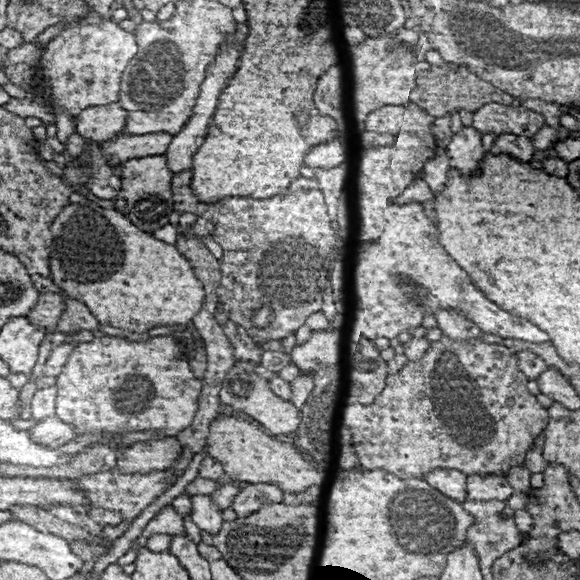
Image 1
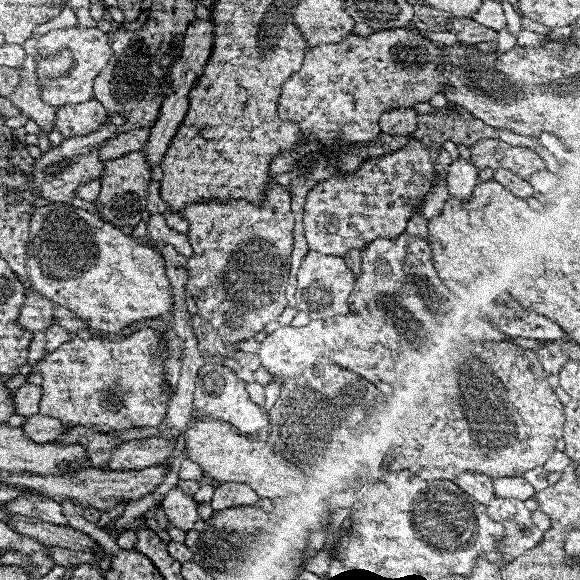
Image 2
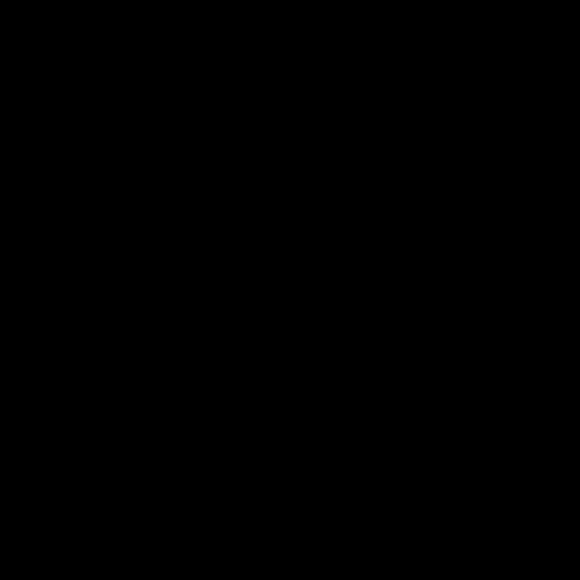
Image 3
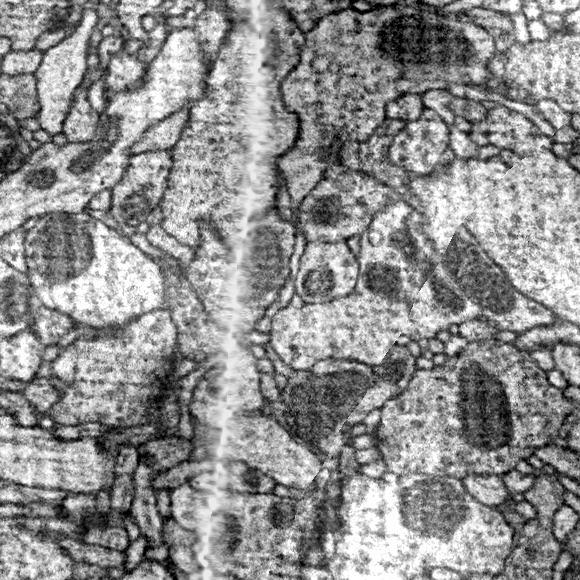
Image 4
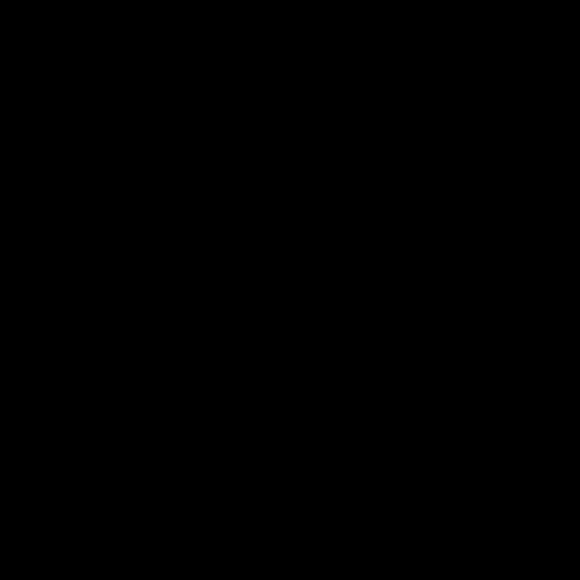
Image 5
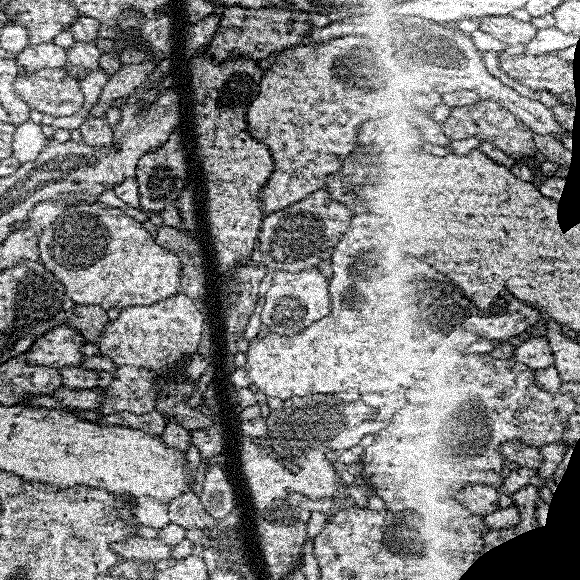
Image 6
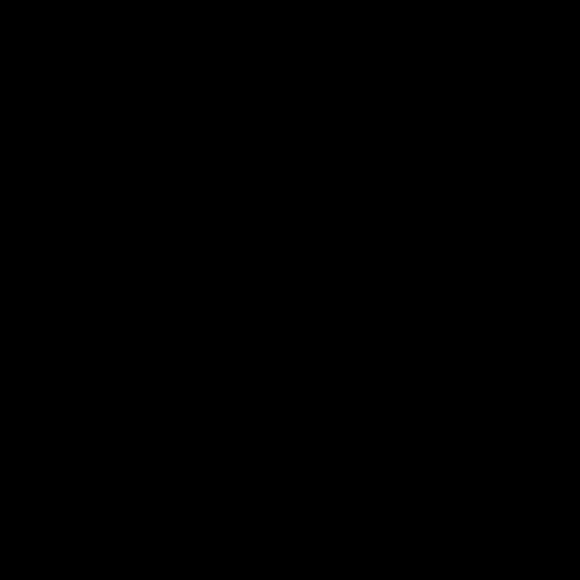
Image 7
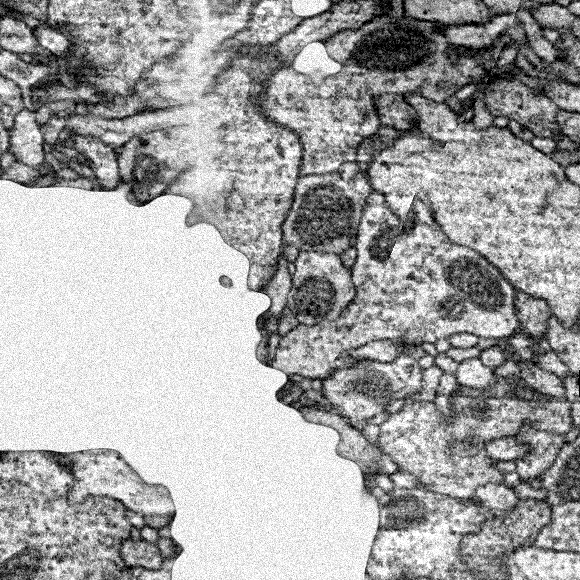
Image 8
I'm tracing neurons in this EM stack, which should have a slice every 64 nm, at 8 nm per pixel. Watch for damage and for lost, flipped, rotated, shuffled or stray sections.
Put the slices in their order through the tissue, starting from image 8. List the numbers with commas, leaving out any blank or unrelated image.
8, 6, 4, 2, 1

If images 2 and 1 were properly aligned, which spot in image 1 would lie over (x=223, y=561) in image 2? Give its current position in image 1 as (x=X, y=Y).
(x=250, y=559)

